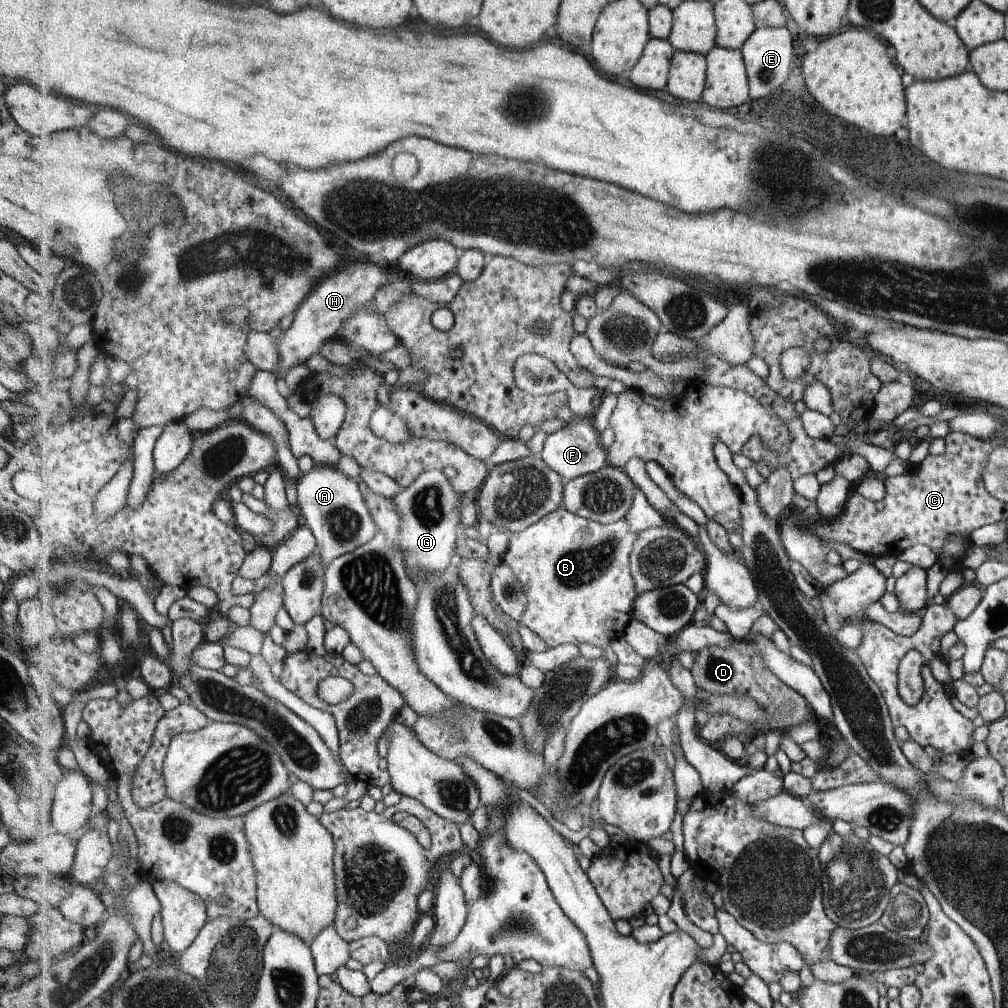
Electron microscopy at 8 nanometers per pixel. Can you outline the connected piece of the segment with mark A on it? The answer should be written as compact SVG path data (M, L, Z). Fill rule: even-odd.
M317 465L310 473L304 473L297 484L297 506L305 524L316 536L317 550L326 568L331 561L371 542L379 532L374 514L363 500L357 483L355 479L343 474L337 466Z

